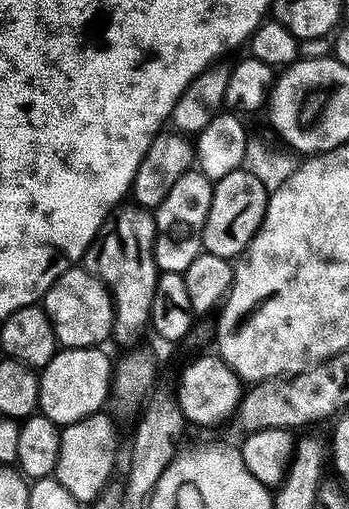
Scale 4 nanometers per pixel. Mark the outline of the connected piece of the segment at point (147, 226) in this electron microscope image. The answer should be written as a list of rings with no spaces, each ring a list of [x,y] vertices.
[[[119,205],[106,217],[84,259],[84,269],[105,282],[114,299],[112,334],[122,342],[149,323],[150,305],[160,273],[154,263],[154,214],[144,206],[126,205]]]

